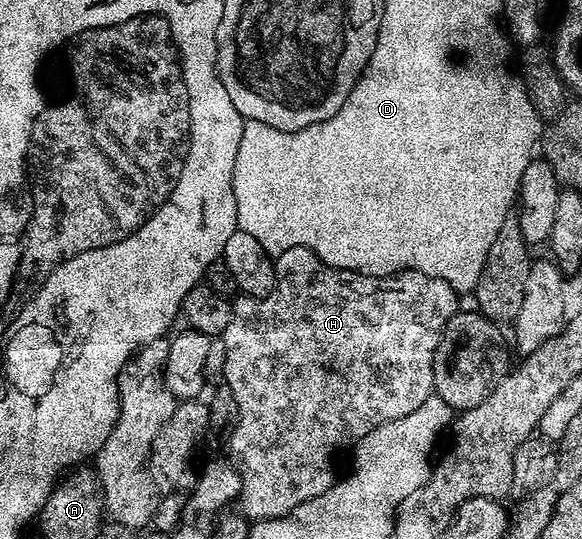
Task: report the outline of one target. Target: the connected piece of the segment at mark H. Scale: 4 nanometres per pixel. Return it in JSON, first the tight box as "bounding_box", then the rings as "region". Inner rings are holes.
{"bounding_box":[222,247,458,521],"region":[[[295,247],[294,249],[286,249],[281,255],[275,256],[276,265],[276,288],[274,293],[267,295],[265,299],[252,299],[249,295],[240,295],[232,304],[232,316],[230,317],[230,325],[226,325],[224,334],[222,336],[224,344],[226,345],[226,369],[224,370],[224,383],[229,389],[229,393],[236,403],[236,423],[233,426],[231,435],[227,436],[226,443],[228,443],[228,452],[226,458],[232,464],[232,468],[238,473],[240,478],[240,498],[238,500],[239,510],[242,512],[245,519],[249,521],[259,521],[262,519],[281,519],[286,513],[290,513],[298,505],[302,505],[306,501],[310,501],[314,497],[318,497],[322,493],[326,493],[326,489],[330,489],[332,484],[338,478],[338,472],[332,468],[332,458],[335,457],[339,451],[355,448],[362,437],[366,437],[366,433],[370,433],[374,429],[378,429],[378,425],[386,425],[390,421],[394,421],[398,417],[406,417],[406,413],[414,413],[414,409],[418,409],[418,405],[422,405],[422,401],[426,401],[434,394],[434,373],[432,372],[432,362],[435,360],[435,351],[438,349],[439,341],[443,336],[444,326],[450,321],[452,315],[458,311],[456,306],[456,299],[458,293],[449,283],[442,281],[438,277],[430,277],[426,273],[418,273],[417,271],[397,271],[394,275],[359,275],[356,271],[339,271],[337,267],[327,267],[321,261],[316,252],[309,249],[309,247]]]}

